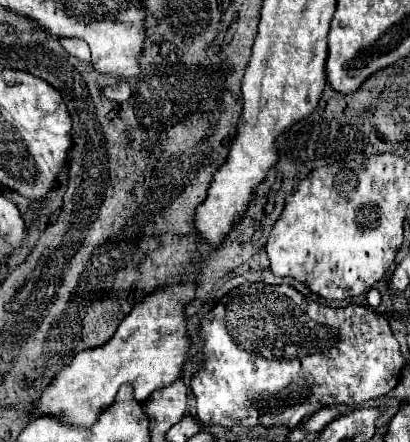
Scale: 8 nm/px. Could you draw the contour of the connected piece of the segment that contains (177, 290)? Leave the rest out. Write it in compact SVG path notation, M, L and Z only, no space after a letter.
M177 284L165 292L153 294L149 300L137 304L131 314L123 318L117 332L105 342L105 346L79 352L71 364L61 368L53 382L45 386L41 398L33 402L33 418L55 416L69 426L91 426L99 410L113 404L119 386L129 384L133 398L143 402L153 390L169 386L179 378L181 364L187 360L189 338L185 336L183 304L195 296L193 284Z

